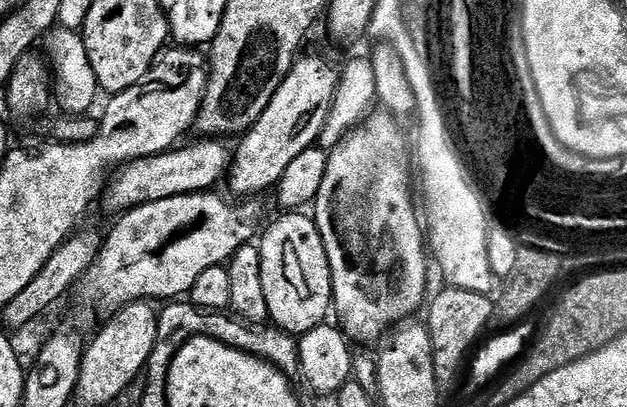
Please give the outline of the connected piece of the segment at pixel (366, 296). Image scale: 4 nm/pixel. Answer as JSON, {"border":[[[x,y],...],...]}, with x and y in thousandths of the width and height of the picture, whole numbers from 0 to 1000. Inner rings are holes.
{"border":[[[617,273],[604,275],[581,287],[579,300],[550,329],[523,376],[520,430],[514,430],[514,455],[501,496],[501,541],[514,577],[530,668],[533,779],[536,769],[541,806],[563,840],[604,840],[638,789],[656,781],[670,747],[678,747],[676,717],[683,710],[686,627],[679,614],[679,572],[671,536],[670,543],[663,536],[657,474],[651,467],[644,337],[632,310],[633,290]]]}

